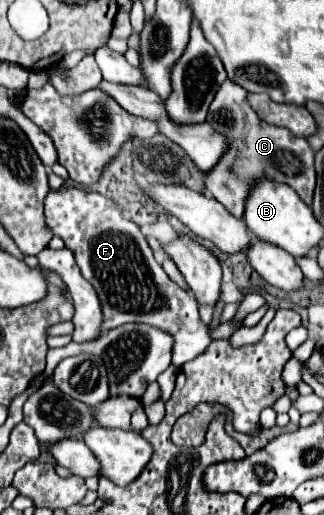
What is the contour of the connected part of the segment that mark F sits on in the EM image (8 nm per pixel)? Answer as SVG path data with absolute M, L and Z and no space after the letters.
M63 184L45 198L45 218L53 234L63 238L65 246L73 252L83 278L93 284L101 300L103 332L127 322L161 328L175 340L173 364L177 368L207 350L211 344L211 330L199 318L197 300L169 280L161 264L157 264L139 226L127 220L113 200L99 192Z

